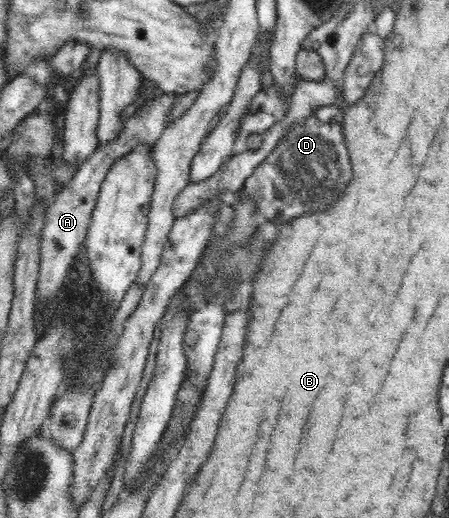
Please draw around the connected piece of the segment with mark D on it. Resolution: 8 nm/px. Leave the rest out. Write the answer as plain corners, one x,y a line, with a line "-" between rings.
335,104
319,106
302,125
293,124
275,150
269,152
254,173
246,178
239,193
243,191
243,197
249,197
251,203
257,205
260,217
285,225
288,220
303,213
328,209
337,200
337,196
341,196
351,176
351,162
342,131
343,115
342,109

